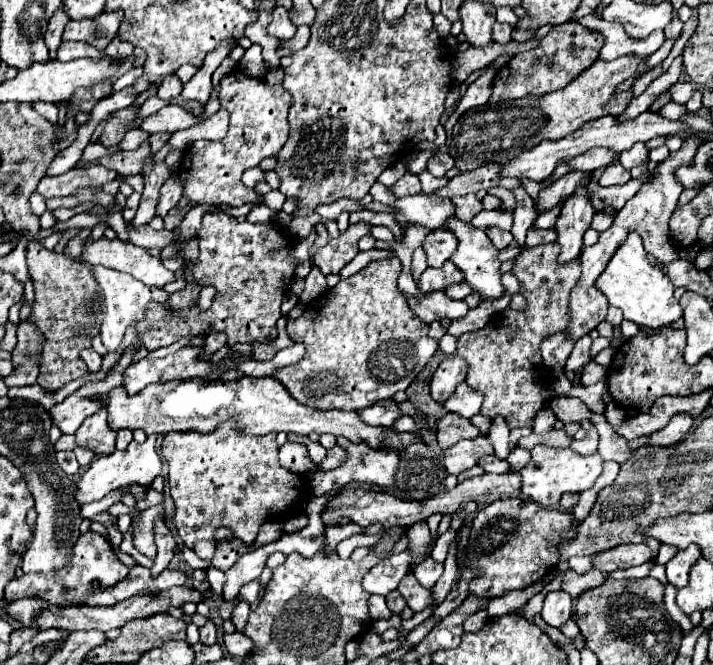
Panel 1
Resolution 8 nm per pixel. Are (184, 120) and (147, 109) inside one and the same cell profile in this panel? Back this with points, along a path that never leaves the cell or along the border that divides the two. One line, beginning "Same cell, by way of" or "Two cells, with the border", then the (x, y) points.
Two cells, with the border (140, 125), (147, 117), (150, 117), (151, 115), (153, 115), (153, 113), (157, 113), (159, 109), (167, 107), (167, 105), (182, 105)

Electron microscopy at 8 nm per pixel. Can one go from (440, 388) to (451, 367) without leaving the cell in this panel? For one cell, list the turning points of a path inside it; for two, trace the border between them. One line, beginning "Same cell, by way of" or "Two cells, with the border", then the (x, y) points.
Same cell, by way of (450, 377)

